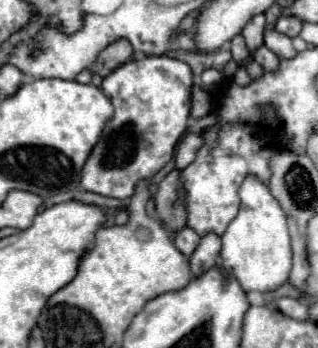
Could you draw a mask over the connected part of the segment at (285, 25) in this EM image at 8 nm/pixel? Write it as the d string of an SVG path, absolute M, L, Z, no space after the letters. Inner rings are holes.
M280 16L278 22L276 22L276 30L290 36L290 38L298 36L300 28L302 28L302 22L298 18L294 18L294 16Z

